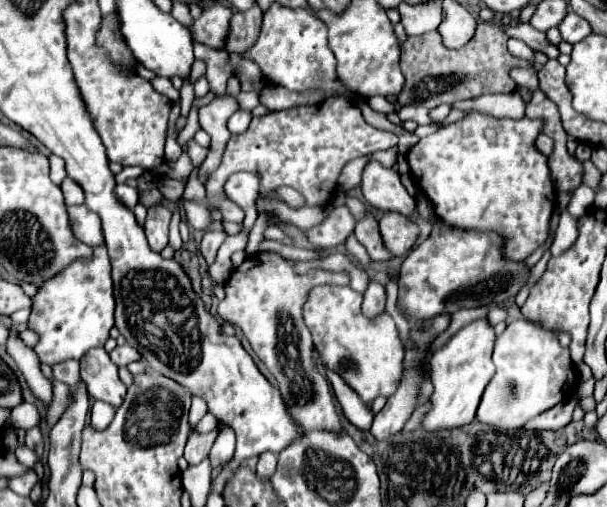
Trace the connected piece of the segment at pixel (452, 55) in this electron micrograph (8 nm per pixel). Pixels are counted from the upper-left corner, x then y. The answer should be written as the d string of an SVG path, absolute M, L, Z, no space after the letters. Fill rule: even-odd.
M480 21L474 37L460 49L446 49L436 31L406 37L400 45L400 69L404 73L404 87L398 93L396 103L404 105L422 105L434 109L442 103L456 103L462 99L480 97L484 93L508 93L516 89L516 83L510 77L512 65L530 65L530 61L514 57L506 47L506 35L500 25Z

